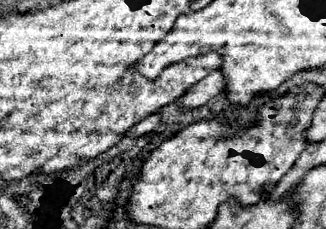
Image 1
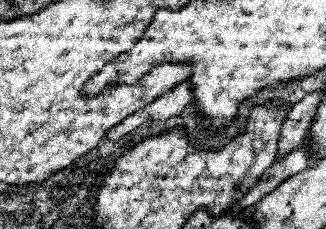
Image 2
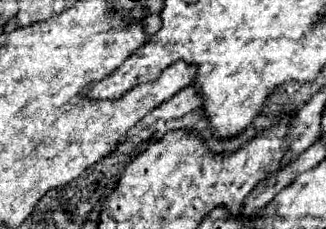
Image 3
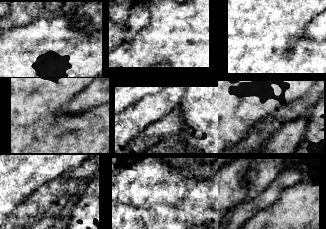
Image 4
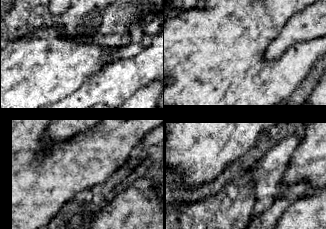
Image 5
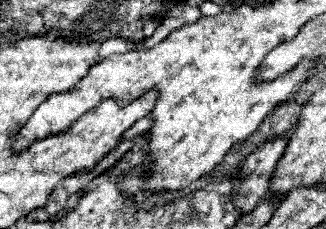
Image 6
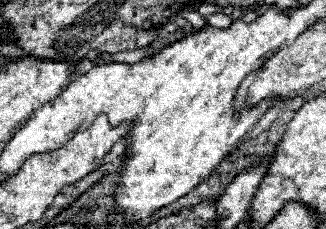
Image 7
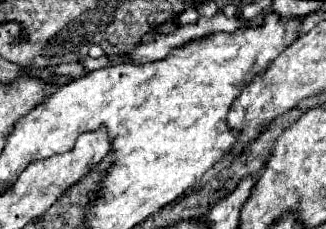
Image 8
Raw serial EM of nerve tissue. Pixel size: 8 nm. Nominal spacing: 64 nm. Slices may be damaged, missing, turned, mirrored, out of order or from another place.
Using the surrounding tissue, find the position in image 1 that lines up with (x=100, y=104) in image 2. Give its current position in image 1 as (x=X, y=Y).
(x=120, y=104)

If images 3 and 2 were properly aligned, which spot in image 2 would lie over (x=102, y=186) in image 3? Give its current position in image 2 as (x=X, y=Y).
(x=77, y=190)

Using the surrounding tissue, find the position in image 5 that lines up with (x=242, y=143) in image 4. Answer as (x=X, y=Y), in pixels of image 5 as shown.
(x=249, y=148)

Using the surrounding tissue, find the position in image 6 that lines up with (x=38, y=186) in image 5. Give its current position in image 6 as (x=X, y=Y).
(x=29, y=161)

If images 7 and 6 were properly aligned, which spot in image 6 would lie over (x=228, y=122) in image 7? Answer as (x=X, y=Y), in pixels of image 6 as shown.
(x=236, y=113)

